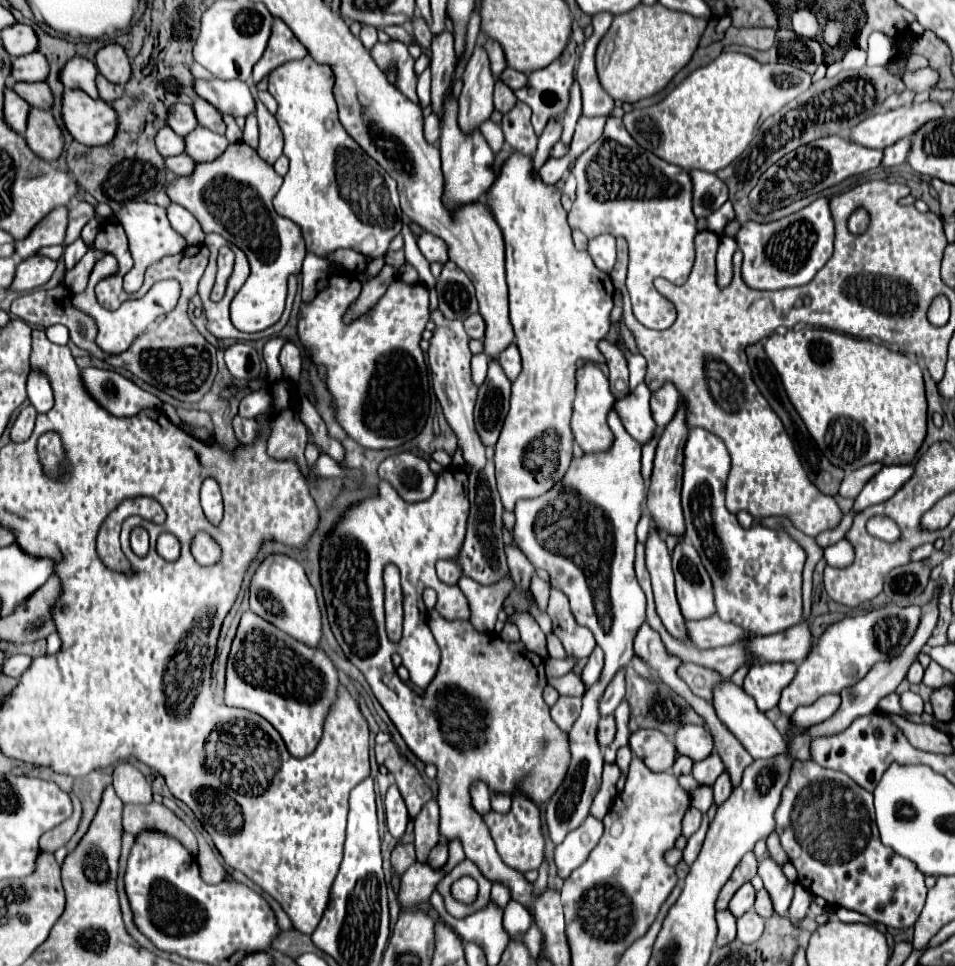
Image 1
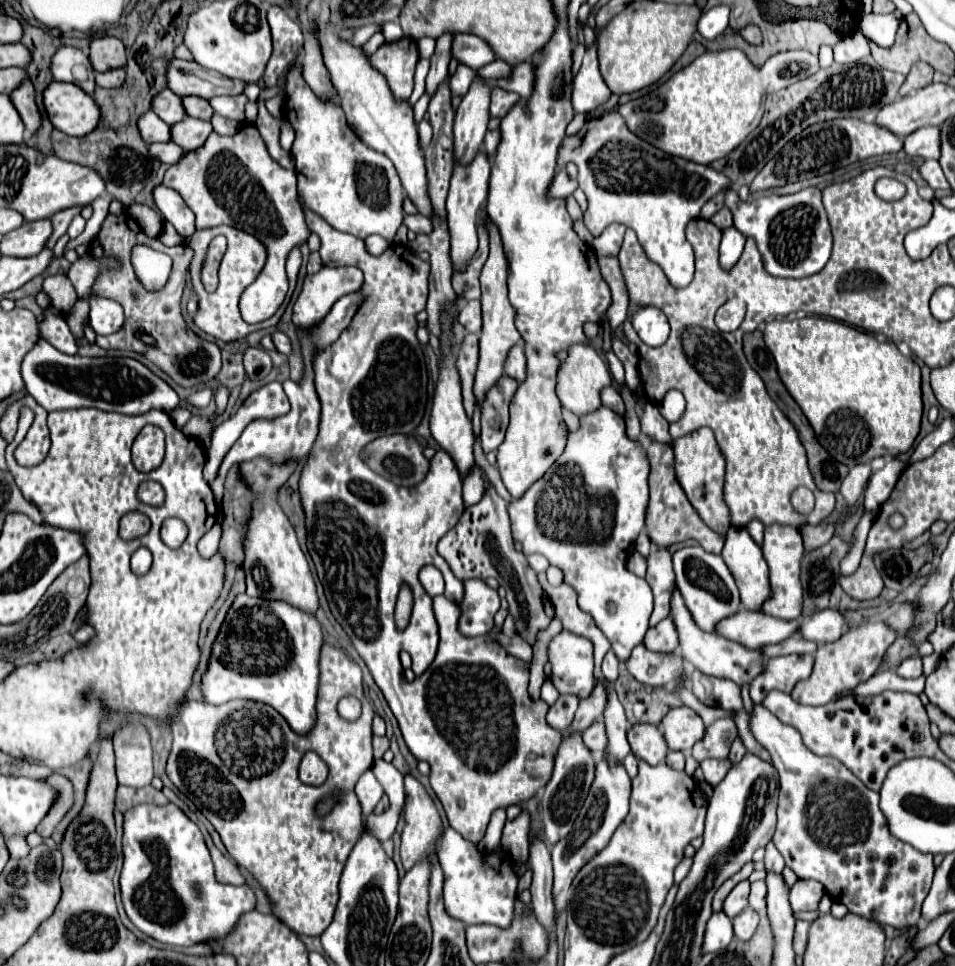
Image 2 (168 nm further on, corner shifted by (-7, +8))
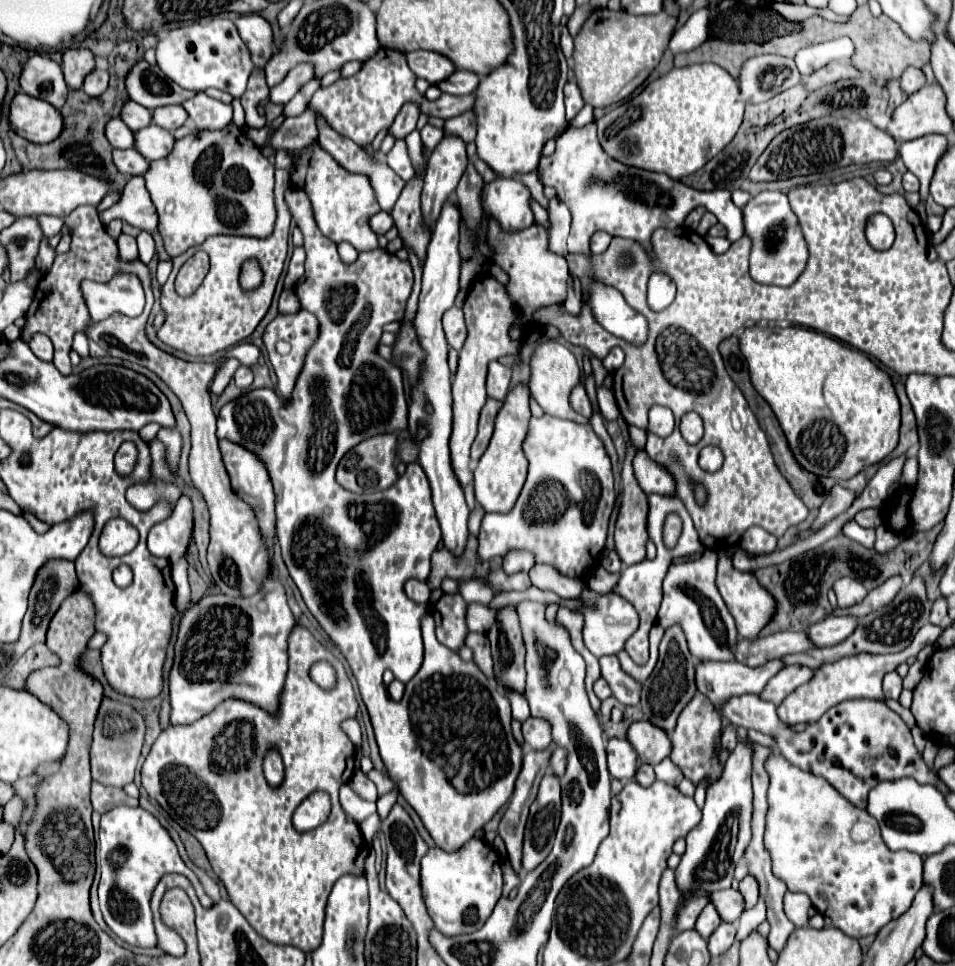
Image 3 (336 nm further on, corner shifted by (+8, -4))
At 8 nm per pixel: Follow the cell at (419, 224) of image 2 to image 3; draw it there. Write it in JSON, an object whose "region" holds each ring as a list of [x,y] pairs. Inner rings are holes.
{"region":[[[379,212],[377,216],[371,216],[371,228],[373,228],[377,234],[387,234],[393,226],[395,226],[395,220],[393,220],[393,216],[387,214],[387,212]]]}

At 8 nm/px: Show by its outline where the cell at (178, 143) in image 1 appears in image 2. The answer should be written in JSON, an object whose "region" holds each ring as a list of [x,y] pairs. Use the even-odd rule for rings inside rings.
{"region":[[[152,110],[144,112],[138,118],[138,130],[142,140],[146,140],[146,144],[152,142],[168,142],[170,140],[170,132],[168,132],[168,124],[164,124]]]}

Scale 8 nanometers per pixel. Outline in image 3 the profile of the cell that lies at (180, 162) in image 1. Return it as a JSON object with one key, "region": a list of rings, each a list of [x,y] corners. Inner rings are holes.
{"region":[[[113,150],[113,162],[125,176],[143,176],[149,170],[149,160],[145,160],[137,150]]]}

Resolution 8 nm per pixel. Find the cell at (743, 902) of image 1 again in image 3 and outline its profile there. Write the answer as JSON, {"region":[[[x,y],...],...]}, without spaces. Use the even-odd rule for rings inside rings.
{"region":[[[707,904],[707,906],[703,908],[703,912],[699,914],[699,918],[697,918],[695,930],[697,930],[703,938],[709,938],[719,924],[721,924],[721,918],[717,916],[717,910],[713,908],[713,904]]]}

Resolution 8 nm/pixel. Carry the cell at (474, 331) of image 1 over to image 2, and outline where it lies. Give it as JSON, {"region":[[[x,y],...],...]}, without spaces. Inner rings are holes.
{"region":[[[468,300],[458,314],[458,322],[466,328],[466,332],[480,334],[482,328],[482,314],[480,314],[480,300]]]}

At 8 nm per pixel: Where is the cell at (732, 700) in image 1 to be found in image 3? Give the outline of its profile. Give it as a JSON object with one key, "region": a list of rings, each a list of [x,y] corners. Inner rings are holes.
{"region":[[[771,752],[771,756],[767,758],[765,762],[765,770],[769,772],[769,792],[767,792],[767,802],[769,802],[769,810],[767,810],[767,828],[765,828],[765,848],[767,852],[771,854],[771,862],[773,862],[773,874],[777,878],[781,878],[787,888],[791,892],[803,892],[811,898],[813,906],[817,908],[817,912],[821,916],[829,916],[833,920],[833,926],[837,926],[839,930],[843,930],[847,936],[851,938],[863,938],[863,936],[871,936],[871,934],[877,934],[885,924],[889,924],[889,920],[895,920],[897,916],[901,916],[901,912],[905,912],[909,908],[909,904],[913,902],[913,896],[919,892],[921,888],[921,876],[923,876],[923,858],[919,854],[913,854],[913,852],[891,852],[885,842],[881,840],[881,834],[873,834],[873,838],[869,838],[867,842],[855,842],[851,838],[851,828],[855,822],[871,822],[873,826],[877,826],[877,822],[871,818],[869,820],[869,814],[867,810],[861,810],[857,806],[853,806],[849,800],[845,800],[825,778],[821,776],[813,776],[811,772],[801,772],[797,766],[789,764],[779,752]]]}

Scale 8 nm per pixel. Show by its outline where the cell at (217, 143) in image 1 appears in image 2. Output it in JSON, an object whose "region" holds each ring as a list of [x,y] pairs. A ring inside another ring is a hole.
{"region":[[[190,116],[176,122],[174,126],[170,126],[172,142],[176,142],[186,152],[200,148],[210,132],[212,132],[212,126],[208,122],[198,120],[198,118],[190,118]]]}

